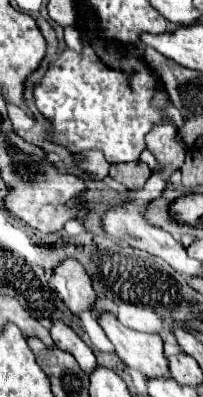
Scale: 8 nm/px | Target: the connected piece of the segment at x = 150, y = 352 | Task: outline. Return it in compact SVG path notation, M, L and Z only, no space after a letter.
M104 312L98 316L98 324L114 344L116 354L126 366L142 372L148 378L170 376L168 360L162 350L162 338L158 334L132 330L116 320L114 314Z

